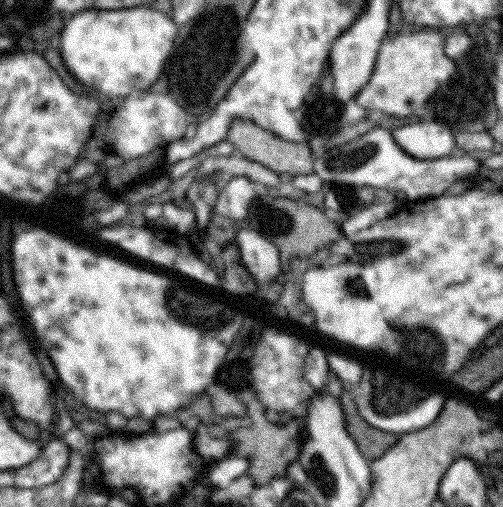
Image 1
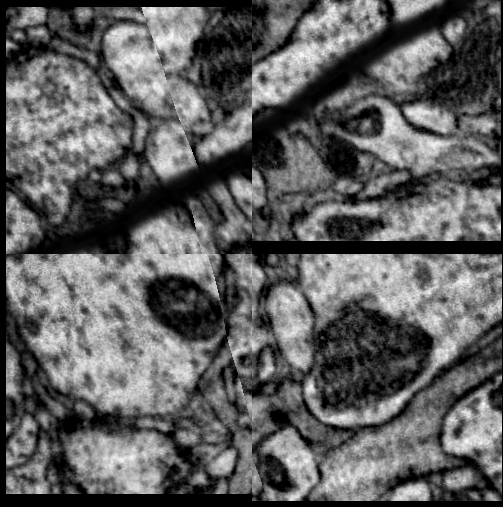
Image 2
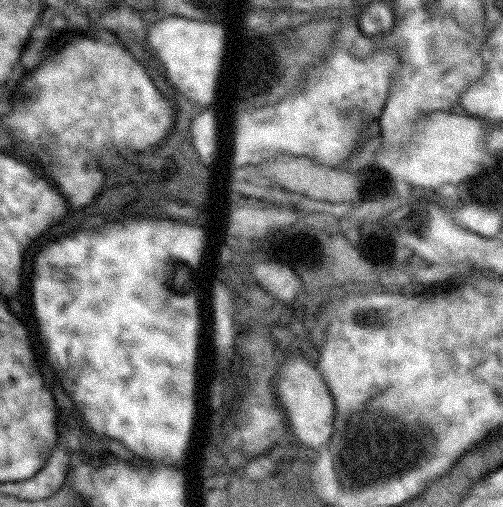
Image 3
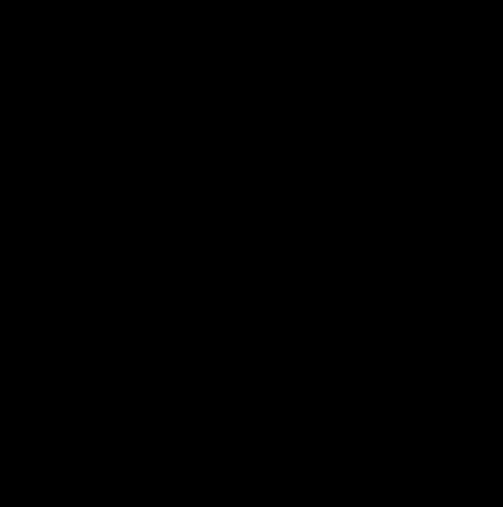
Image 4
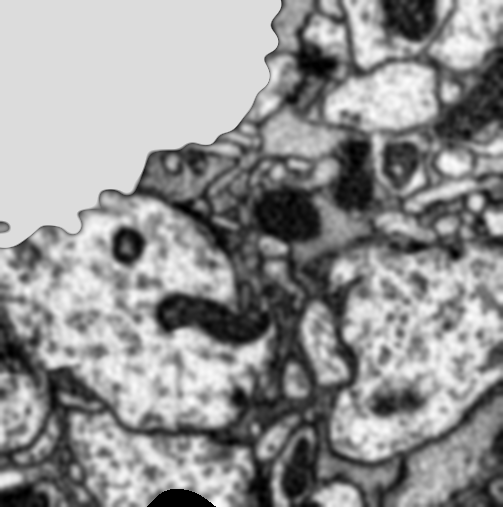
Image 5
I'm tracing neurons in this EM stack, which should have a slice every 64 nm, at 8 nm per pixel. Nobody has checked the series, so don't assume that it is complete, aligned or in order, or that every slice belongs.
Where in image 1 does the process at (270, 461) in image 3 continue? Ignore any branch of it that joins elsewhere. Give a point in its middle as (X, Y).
(316, 365)

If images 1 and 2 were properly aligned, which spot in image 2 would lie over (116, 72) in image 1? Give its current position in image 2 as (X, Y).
(153, 86)

